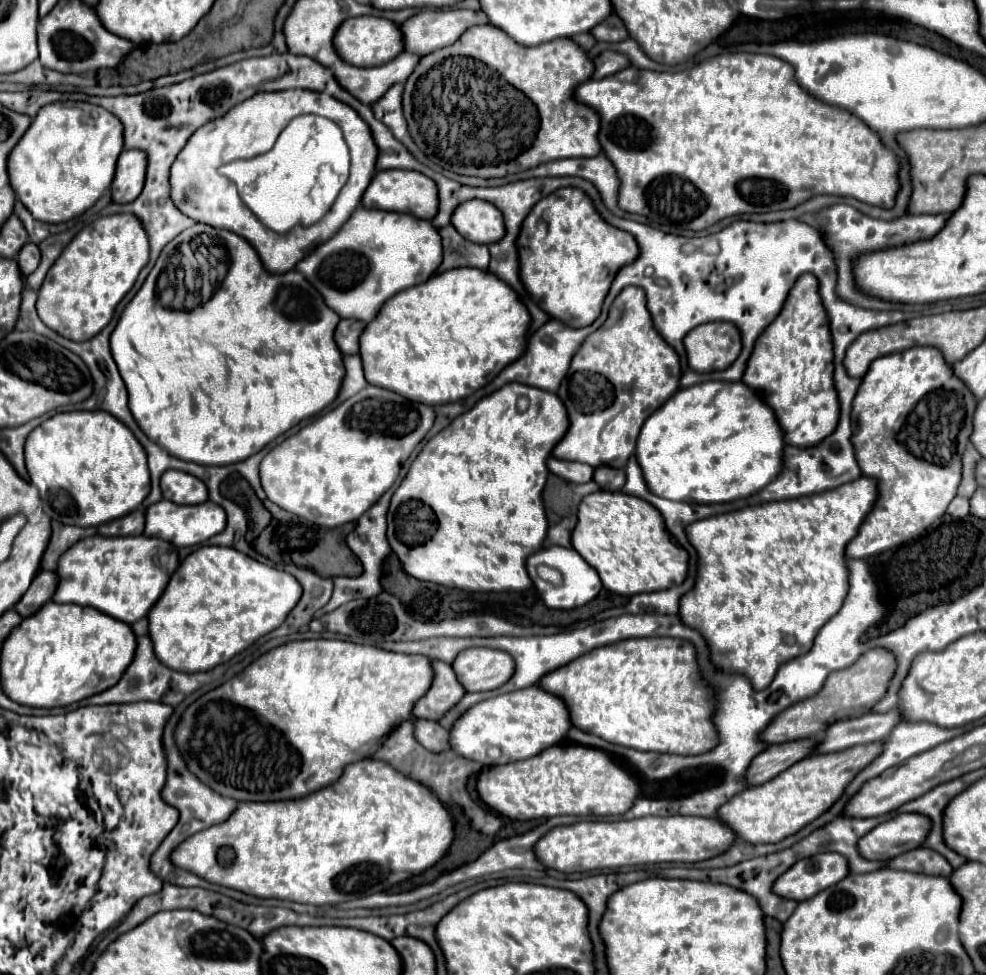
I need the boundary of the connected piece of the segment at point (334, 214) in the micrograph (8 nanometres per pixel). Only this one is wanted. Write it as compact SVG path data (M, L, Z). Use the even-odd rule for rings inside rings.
M283 90L283 92L265 92L257 94L235 108L231 108L225 116L209 122L207 126L201 126L187 142L187 146L181 150L177 160L171 166L171 198L175 206L187 214L189 218L197 222L211 224L215 228L225 228L241 238L245 238L261 256L265 268L273 274L283 274L295 268L295 264L305 258L315 246L329 240L353 214L353 210L361 204L361 198L365 190L369 188L373 176L377 174L377 144L373 140L371 128L367 122L345 102L339 102L333 96L327 96L325 92L309 92L309 90ZM301 114L317 114L333 120L345 136L345 142L351 150L351 176L347 184L343 186L341 194L337 196L337 202L329 208L329 214L321 218L321 222L315 222L313 226L297 226L297 230L291 230L289 234L277 234L269 230L239 198L237 188L233 182L229 182L223 174L219 174L219 166L233 162L241 156L259 156L263 152L269 152L277 140L277 136L283 132L283 128Z

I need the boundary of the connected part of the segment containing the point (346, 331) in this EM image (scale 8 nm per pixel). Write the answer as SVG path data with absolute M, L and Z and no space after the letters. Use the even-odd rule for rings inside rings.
M341 320L335 330L335 342L343 354L359 354L359 336L365 330L365 322Z

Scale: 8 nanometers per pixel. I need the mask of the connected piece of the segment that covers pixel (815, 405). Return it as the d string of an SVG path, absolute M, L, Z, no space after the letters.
M803 274L793 290L789 292L789 298L781 310L781 314L765 328L765 332L759 336L755 350L747 362L747 370L743 376L743 382L757 390L761 398L775 410L779 424L785 432L785 442L793 446L815 446L821 440L825 440L839 422L839 396L833 382L833 338L829 328L829 318L823 308L821 296L819 296L819 280L813 274Z

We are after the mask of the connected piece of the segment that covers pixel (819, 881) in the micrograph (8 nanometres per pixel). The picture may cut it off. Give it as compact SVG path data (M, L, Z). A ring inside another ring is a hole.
M837 852L815 854L805 860L799 860L777 878L773 892L791 898L791 900L807 900L817 892L837 884L849 874L849 862L845 856Z

